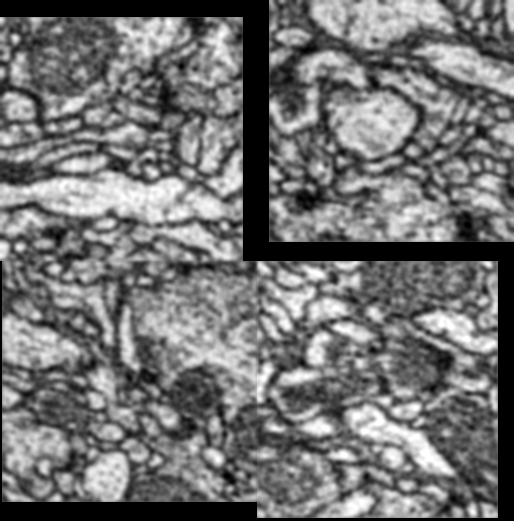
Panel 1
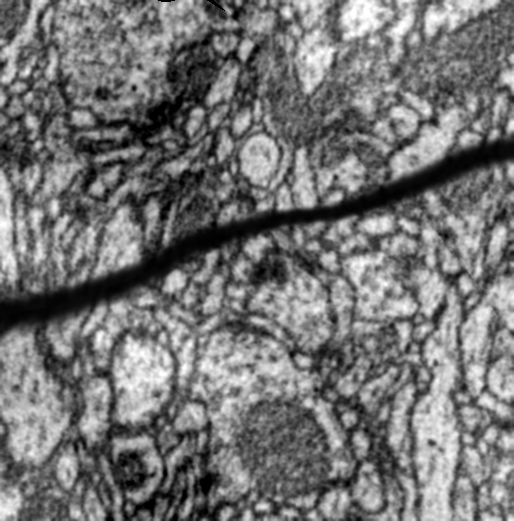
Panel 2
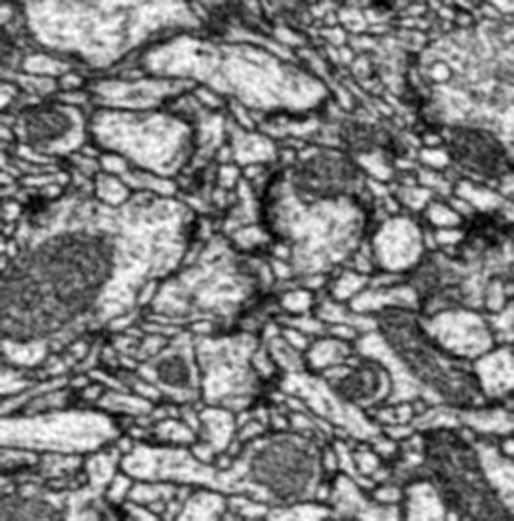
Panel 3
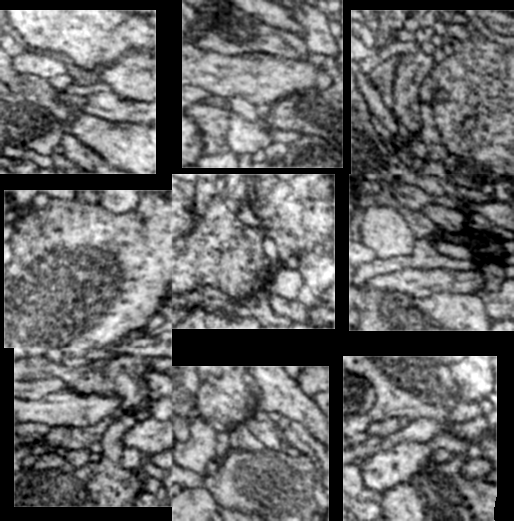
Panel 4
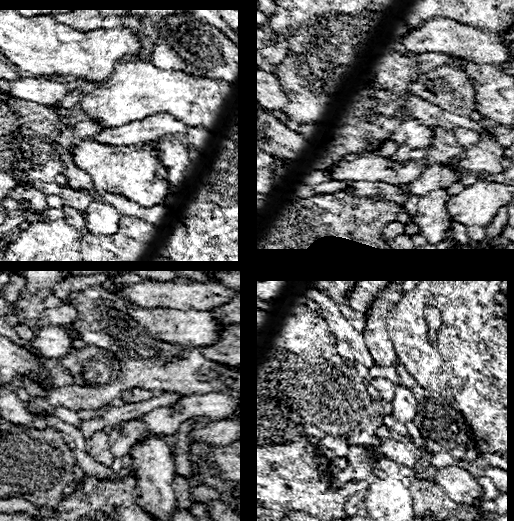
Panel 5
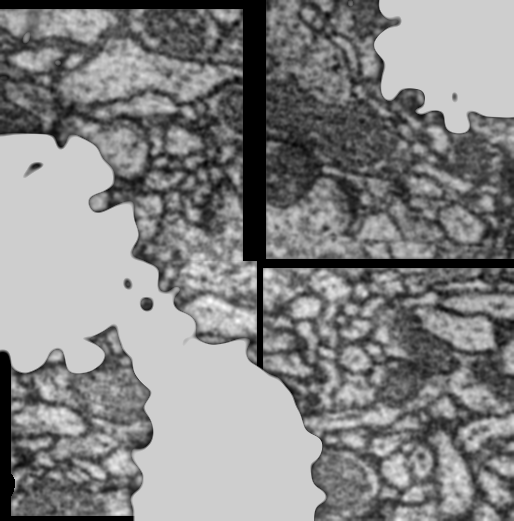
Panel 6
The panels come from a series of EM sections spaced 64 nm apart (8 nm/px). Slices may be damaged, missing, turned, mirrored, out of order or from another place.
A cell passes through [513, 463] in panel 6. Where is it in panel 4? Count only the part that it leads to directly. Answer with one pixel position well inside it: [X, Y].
[474, 469]

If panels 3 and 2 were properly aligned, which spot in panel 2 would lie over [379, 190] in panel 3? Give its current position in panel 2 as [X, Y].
[217, 176]

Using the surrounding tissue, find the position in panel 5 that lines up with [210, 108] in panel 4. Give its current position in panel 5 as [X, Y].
[174, 140]

